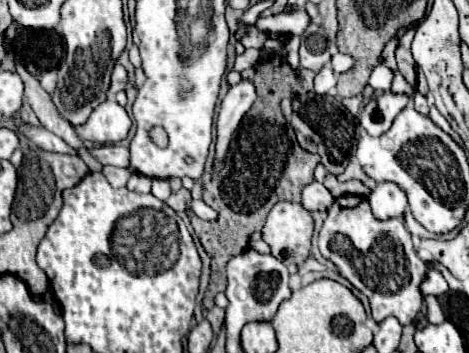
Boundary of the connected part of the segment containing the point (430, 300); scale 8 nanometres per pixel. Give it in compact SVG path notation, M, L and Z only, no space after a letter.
M427 297L425 301L427 301L427 307L429 307L427 319L429 319L431 323L443 323L443 321L445 321L445 315L443 315L443 309L441 309L439 301L437 301L435 297Z

